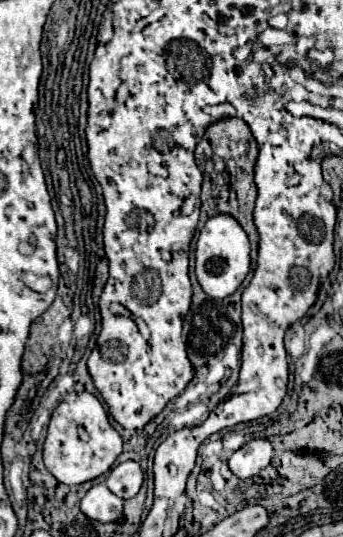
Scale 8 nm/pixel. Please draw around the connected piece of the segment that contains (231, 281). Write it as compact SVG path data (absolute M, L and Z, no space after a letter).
M217 214L207 220L197 240L197 258L195 258L195 274L201 288L211 298L227 298L231 296L239 284L245 280L251 266L251 246L241 224L227 214Z

